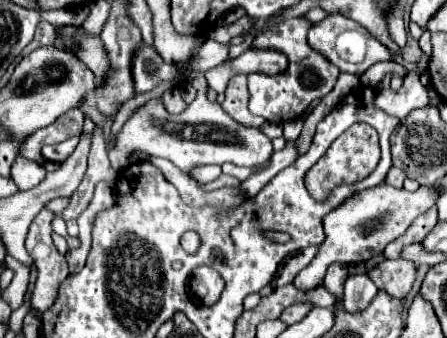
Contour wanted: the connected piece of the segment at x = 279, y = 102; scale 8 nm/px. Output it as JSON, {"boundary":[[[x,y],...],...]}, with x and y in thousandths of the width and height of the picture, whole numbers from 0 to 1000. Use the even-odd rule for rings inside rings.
{"boundary":[[[653,50],[568,109],[559,133],[564,145],[613,145],[644,169],[644,204],[635,216],[622,216],[613,228],[600,228],[591,216],[555,222],[555,269],[559,269],[555,317],[568,340],[582,340],[609,364],[640,364],[658,346],[671,346],[702,299],[729,287],[747,263],[761,204],[752,204],[752,192],[743,192],[720,157],[707,157],[707,145],[689,133],[685,104],[698,74],[702,68],[685,50]]]}

